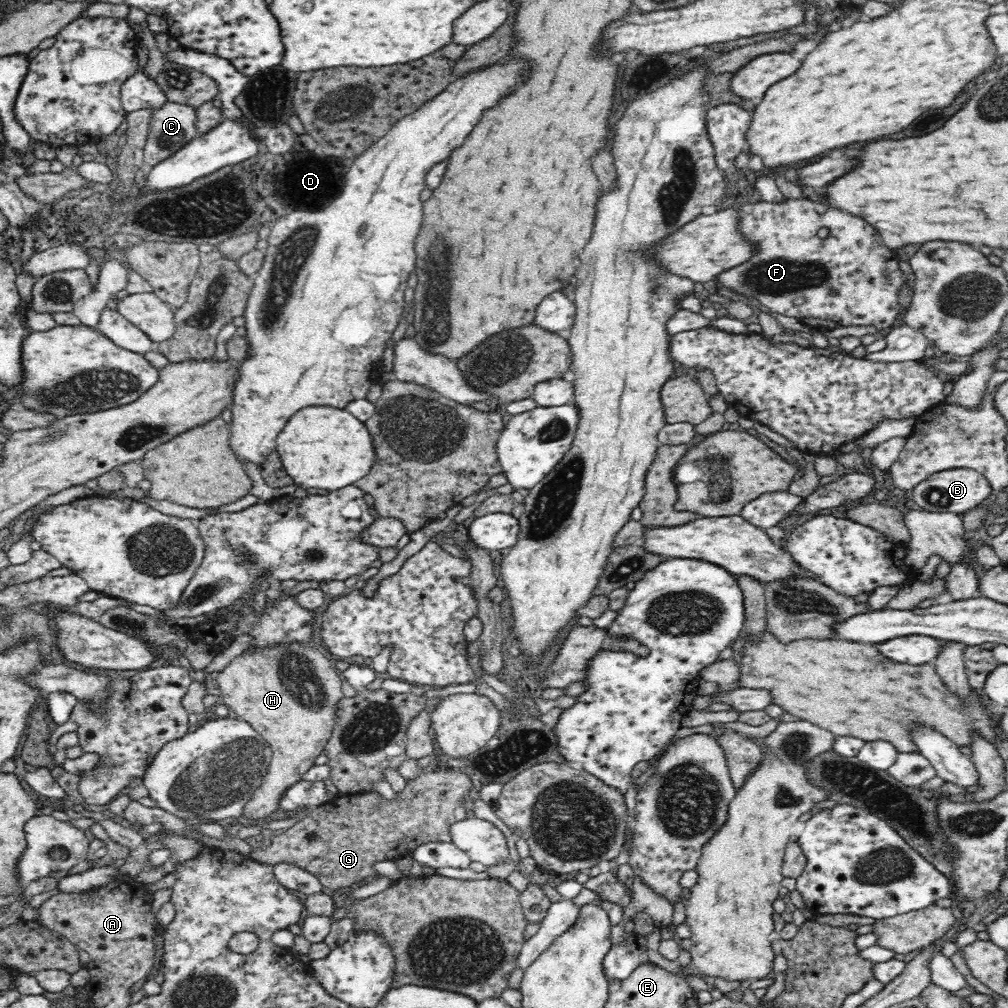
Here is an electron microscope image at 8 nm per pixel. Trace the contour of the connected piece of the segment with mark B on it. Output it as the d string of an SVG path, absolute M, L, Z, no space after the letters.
M954 468L928 476L916 484L912 489L913 500L911 504L930 512L946 511L960 515L984 503L993 491L988 479L980 472L970 468Z

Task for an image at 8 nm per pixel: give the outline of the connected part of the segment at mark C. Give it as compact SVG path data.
M176 102L162 103L149 122L143 159L154 166L181 148L198 134L195 131L195 107Z

